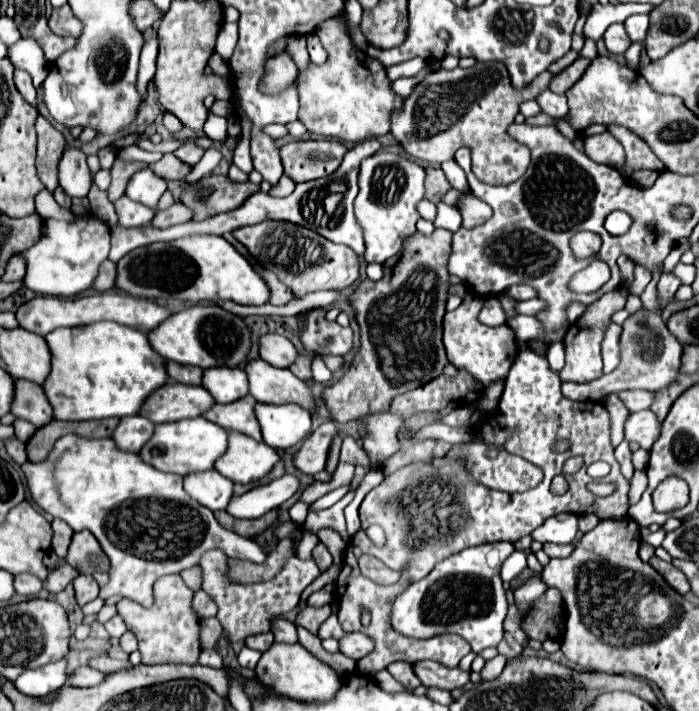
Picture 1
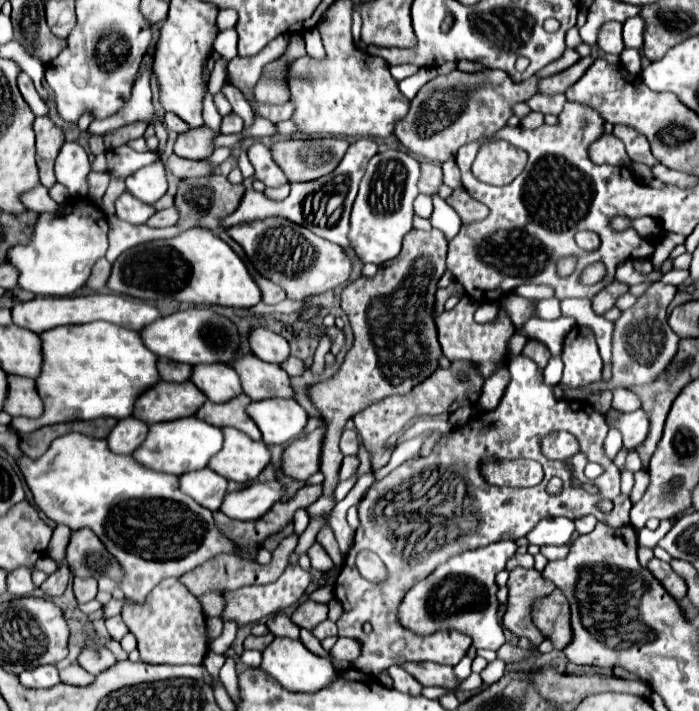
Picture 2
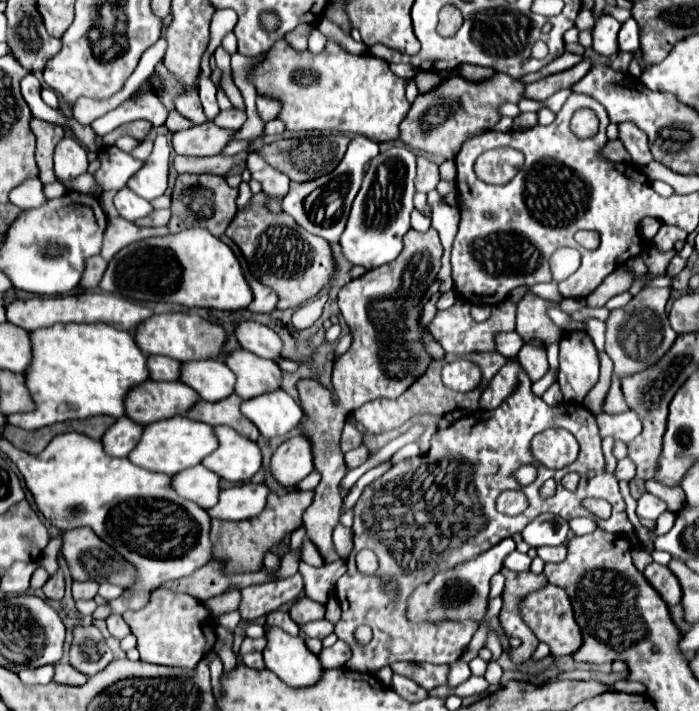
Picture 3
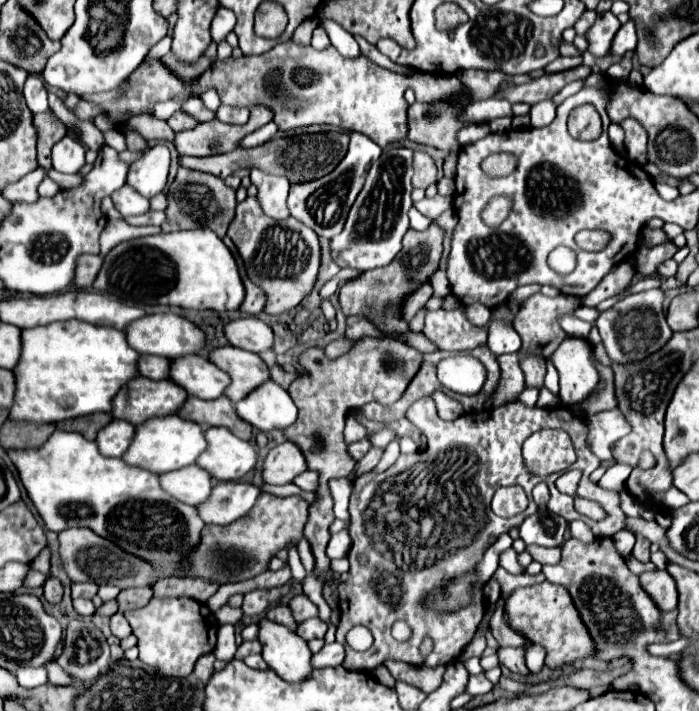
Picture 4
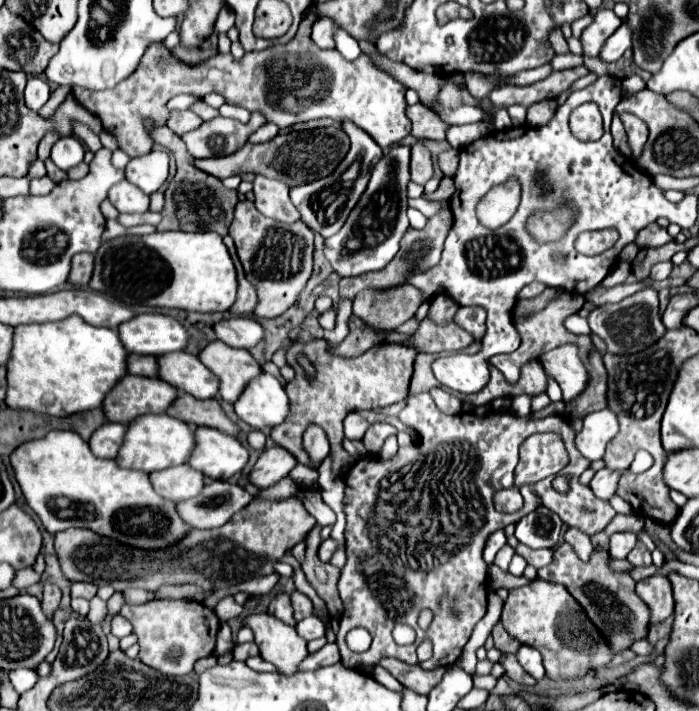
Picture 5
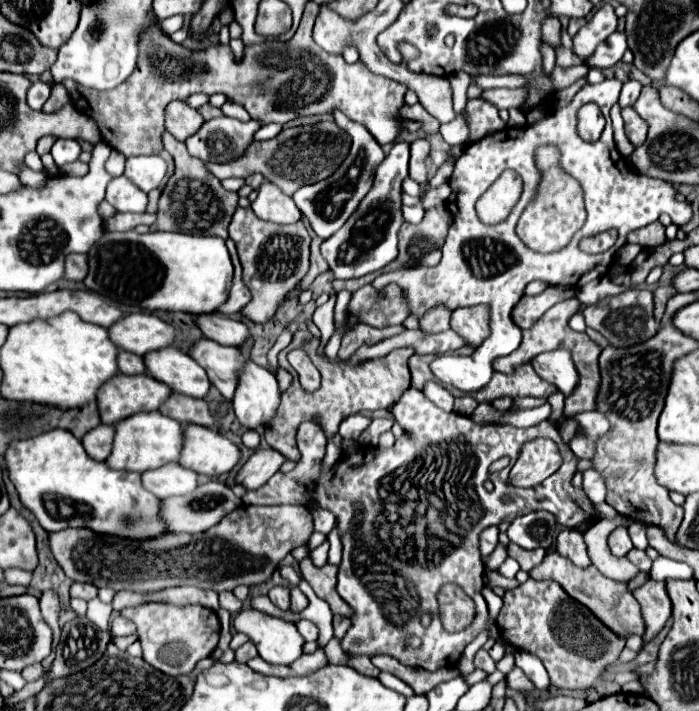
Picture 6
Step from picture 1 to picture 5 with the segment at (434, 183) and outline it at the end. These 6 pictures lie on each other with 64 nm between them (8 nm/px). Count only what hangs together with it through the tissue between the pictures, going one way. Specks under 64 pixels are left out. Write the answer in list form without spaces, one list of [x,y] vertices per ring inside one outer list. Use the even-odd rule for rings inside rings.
[[[416,142],[411,147],[410,176],[411,181],[424,186],[434,175],[433,161],[426,146]]]

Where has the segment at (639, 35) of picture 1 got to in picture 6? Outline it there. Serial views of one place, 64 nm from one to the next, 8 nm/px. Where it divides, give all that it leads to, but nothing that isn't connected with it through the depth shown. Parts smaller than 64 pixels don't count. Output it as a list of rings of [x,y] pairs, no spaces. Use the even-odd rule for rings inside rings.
[[[616,30],[614,34],[608,36],[608,40],[604,40],[596,48],[596,52],[588,60],[584,60],[584,64],[588,64],[590,68],[610,68],[610,66],[614,66],[616,62],[622,60],[626,48],[628,48],[626,32]]]

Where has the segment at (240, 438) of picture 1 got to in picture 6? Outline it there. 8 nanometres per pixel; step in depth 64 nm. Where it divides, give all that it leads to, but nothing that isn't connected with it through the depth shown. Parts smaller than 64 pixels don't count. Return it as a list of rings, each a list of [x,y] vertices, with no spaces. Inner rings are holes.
[[[188,426],[184,430],[184,450],[180,464],[198,474],[216,478],[228,474],[240,462],[240,448],[216,428]]]

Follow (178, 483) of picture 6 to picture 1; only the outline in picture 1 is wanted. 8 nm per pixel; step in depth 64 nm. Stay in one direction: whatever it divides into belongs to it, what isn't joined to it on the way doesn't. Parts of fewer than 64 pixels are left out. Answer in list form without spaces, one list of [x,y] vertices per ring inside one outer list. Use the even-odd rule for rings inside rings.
[[[208,470],[184,476],[184,490],[196,502],[216,512],[216,510],[226,510],[226,506],[230,504],[230,498],[234,494],[234,482],[224,478],[216,470]]]

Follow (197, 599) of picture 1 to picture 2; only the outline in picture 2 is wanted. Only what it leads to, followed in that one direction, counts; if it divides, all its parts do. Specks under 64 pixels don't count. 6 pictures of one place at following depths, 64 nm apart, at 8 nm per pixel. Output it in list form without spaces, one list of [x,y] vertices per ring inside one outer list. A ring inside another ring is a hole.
[[[208,592],[206,596],[198,596],[198,602],[200,602],[200,606],[204,606],[204,614],[210,618],[210,616],[220,616],[220,612],[222,612],[222,608],[224,608],[224,600],[222,600],[222,596],[220,594],[212,594],[212,592]]]

